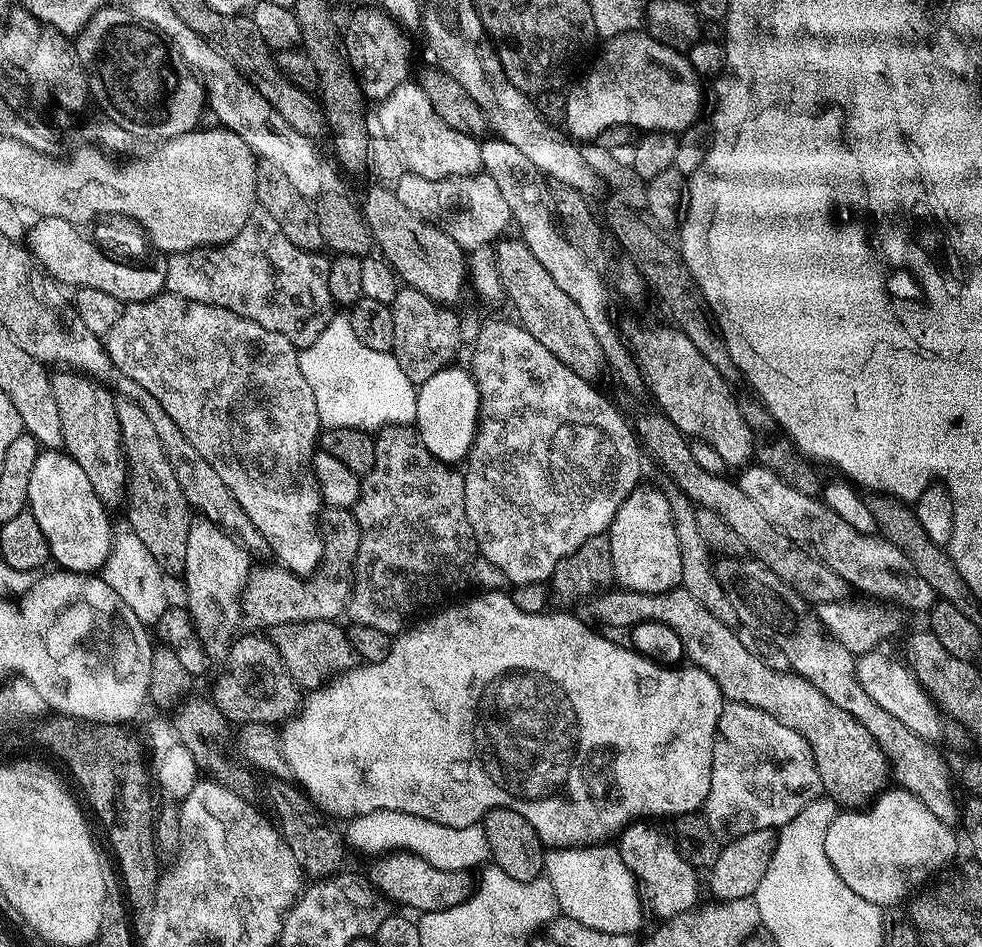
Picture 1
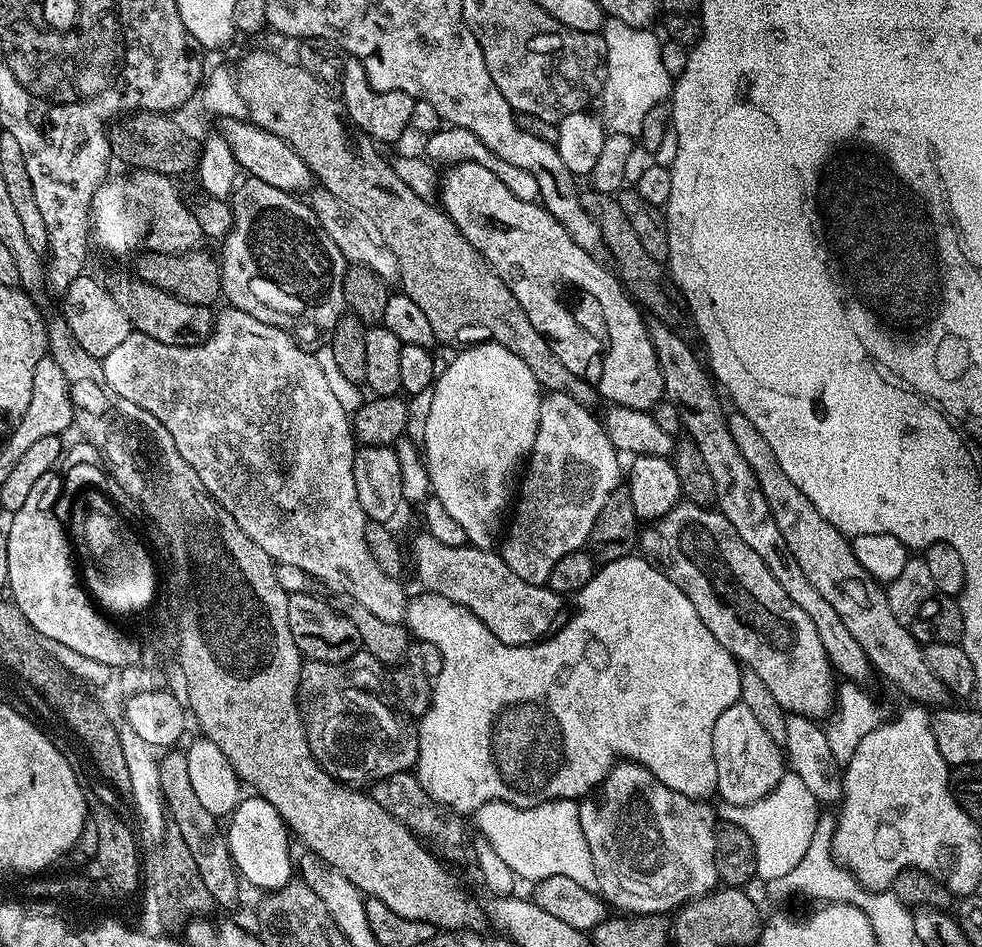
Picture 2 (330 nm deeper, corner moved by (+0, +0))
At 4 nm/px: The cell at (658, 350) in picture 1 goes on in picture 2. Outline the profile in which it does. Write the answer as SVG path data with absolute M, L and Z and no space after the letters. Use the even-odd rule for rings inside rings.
M467 160L451 165L445 172L438 191L443 212L454 222L462 238L478 250L488 267L502 278L502 282L506 282L510 294L518 298L518 306L526 310L526 318L530 318L534 327L552 345L558 362L593 385L603 399L605 396L609 400L609 405L643 412L651 410L664 394L662 374L654 346L648 340L645 319L640 318L641 309L630 299L619 279L609 269L608 273L593 253L582 250L572 241L564 225L559 224L543 204L510 194L510 190L506 190L490 170L486 170L486 166Z

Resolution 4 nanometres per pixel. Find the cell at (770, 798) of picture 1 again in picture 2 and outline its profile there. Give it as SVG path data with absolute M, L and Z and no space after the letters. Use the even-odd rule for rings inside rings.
M738 702L734 706L730 706L730 710L722 710L718 722L714 722L712 741L714 742L714 762L718 766L716 791L723 803L746 806L758 802L762 798L766 798L766 794L770 794L770 790L774 790L774 786L778 786L778 782L786 774L785 753L782 751L781 745L776 744L774 738L770 738L770 734L766 734L766 730L762 730L762 725L756 721L753 712L742 703Z

